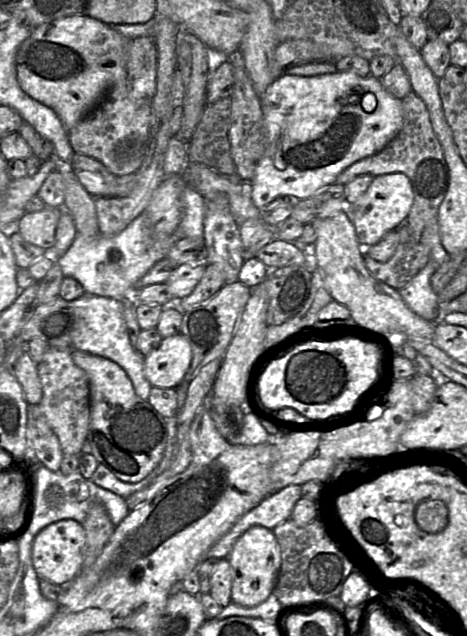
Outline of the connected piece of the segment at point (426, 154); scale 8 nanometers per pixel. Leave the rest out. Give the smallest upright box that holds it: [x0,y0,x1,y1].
[291,91,449,241]

